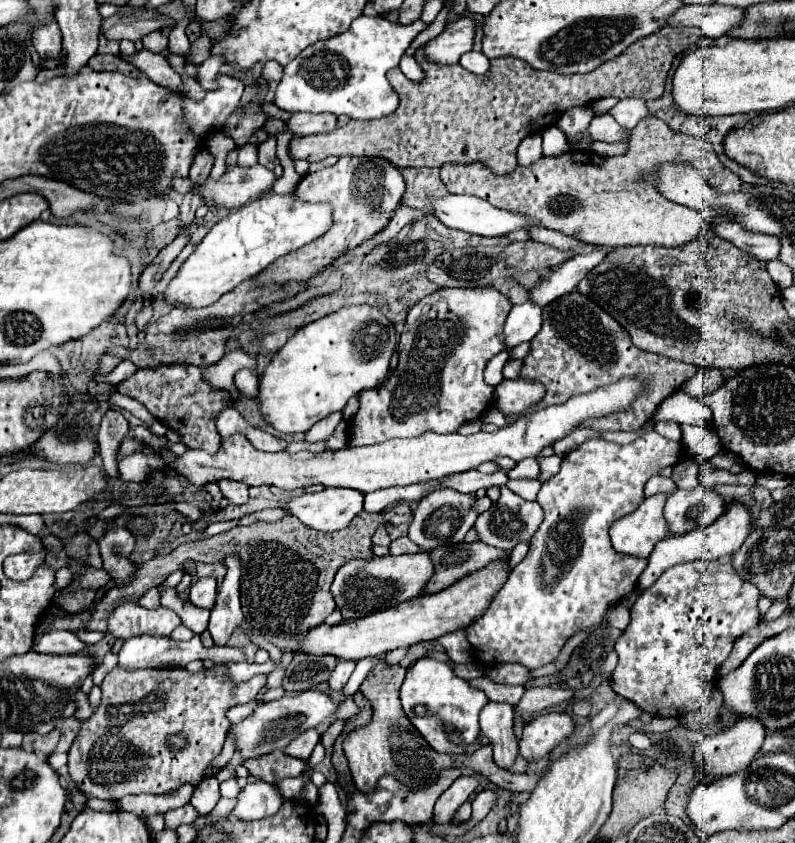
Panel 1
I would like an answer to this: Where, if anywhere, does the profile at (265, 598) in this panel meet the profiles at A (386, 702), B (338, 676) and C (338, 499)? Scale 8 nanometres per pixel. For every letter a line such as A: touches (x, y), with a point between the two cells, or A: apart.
A: apart
B: apart
C: touches (322, 530)

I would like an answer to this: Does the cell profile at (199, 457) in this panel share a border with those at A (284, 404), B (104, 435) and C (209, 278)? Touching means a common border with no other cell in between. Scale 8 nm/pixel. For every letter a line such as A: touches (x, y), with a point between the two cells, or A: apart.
A: apart
B: touches (117, 470)
C: apart

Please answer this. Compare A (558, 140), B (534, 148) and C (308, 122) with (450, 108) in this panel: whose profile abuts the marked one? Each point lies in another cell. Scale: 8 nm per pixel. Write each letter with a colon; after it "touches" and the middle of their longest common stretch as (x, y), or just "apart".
A: touches (548, 127)
B: touches (520, 142)
C: touches (315, 133)

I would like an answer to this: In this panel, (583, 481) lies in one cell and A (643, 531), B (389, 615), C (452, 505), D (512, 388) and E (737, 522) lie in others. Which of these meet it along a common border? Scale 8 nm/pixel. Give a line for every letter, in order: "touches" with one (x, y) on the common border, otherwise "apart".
A: touches (610, 538)
B: touches (490, 600)
C: apart
D: apart
E: touches (641, 573)

